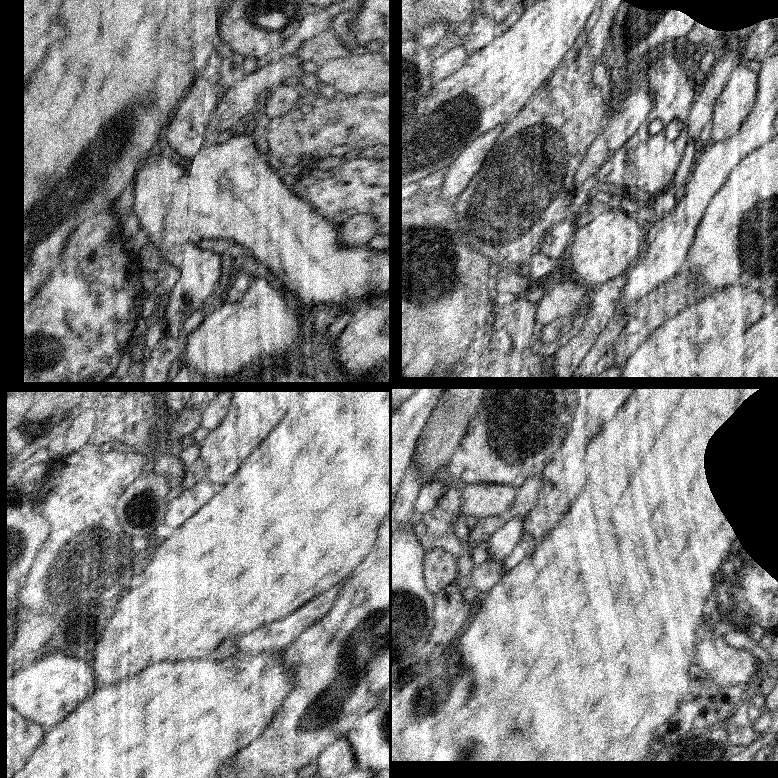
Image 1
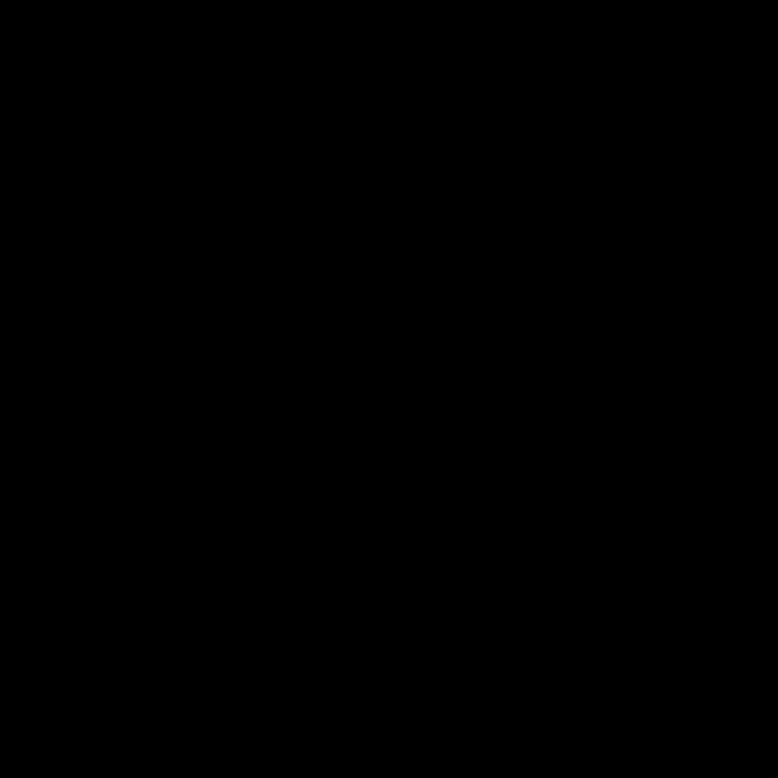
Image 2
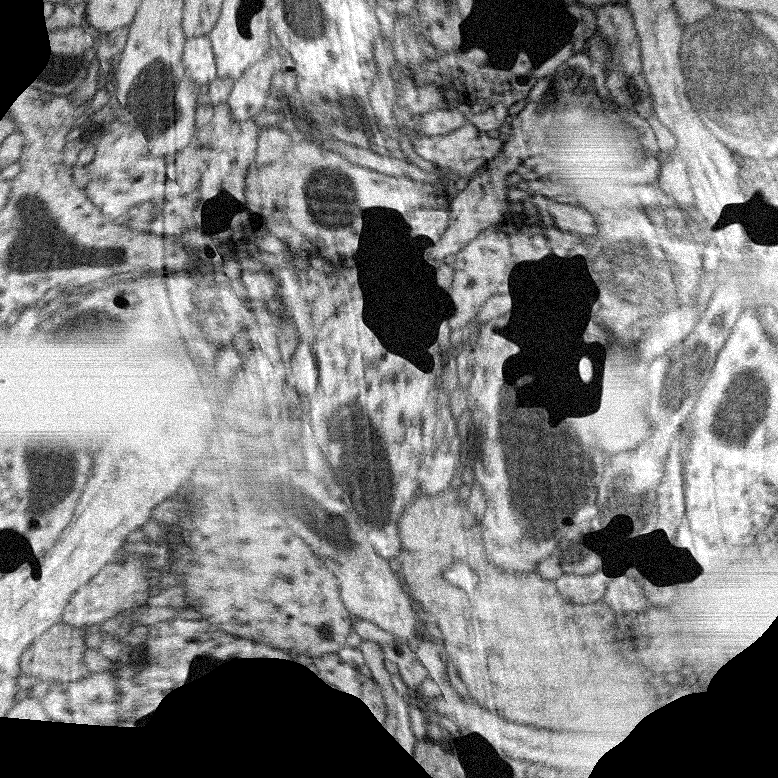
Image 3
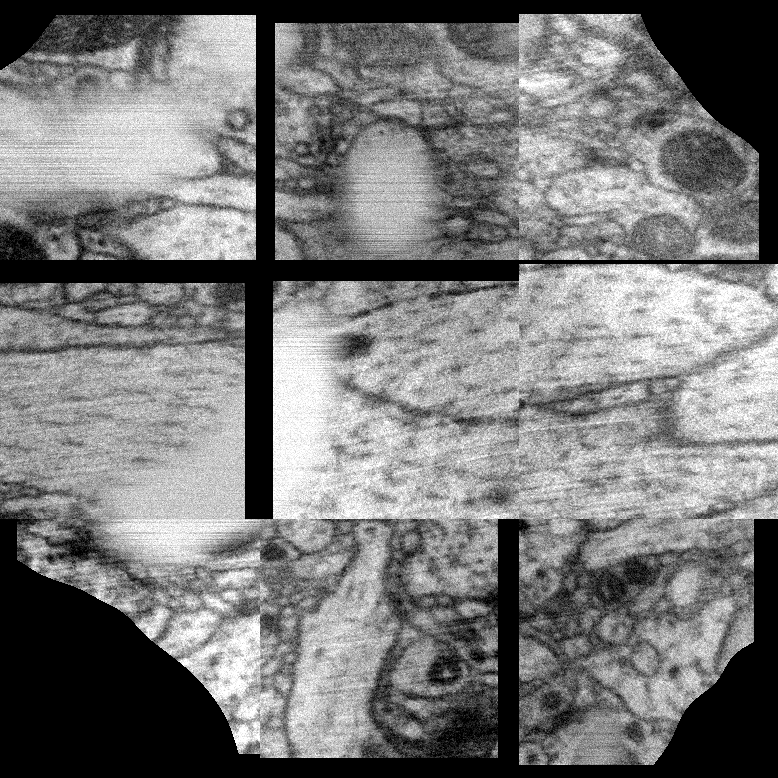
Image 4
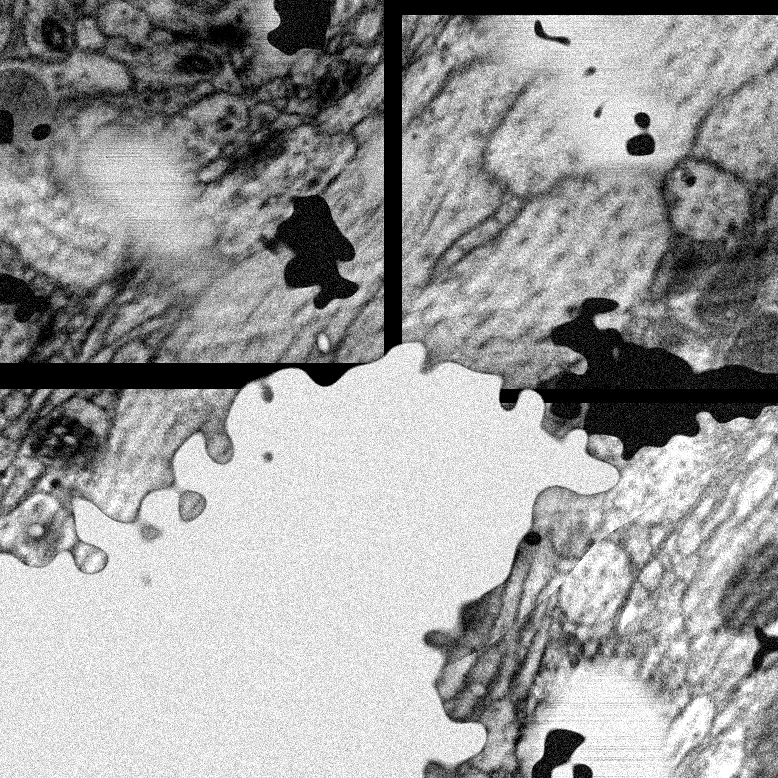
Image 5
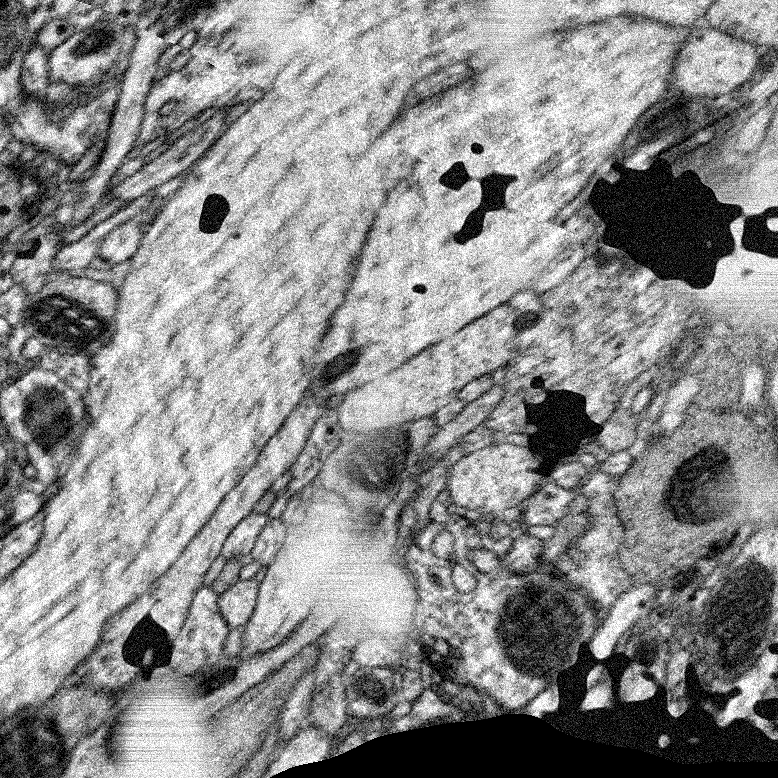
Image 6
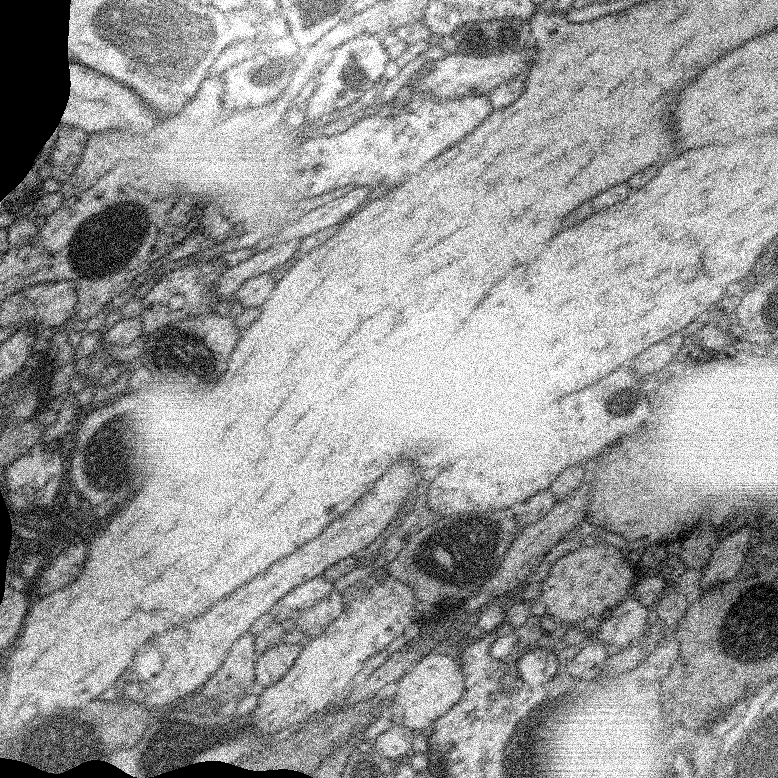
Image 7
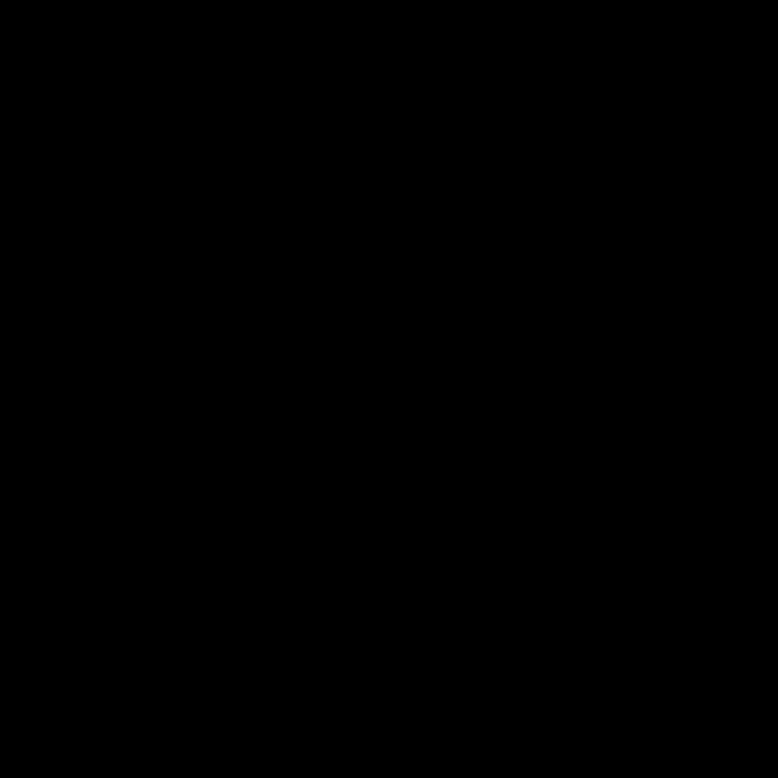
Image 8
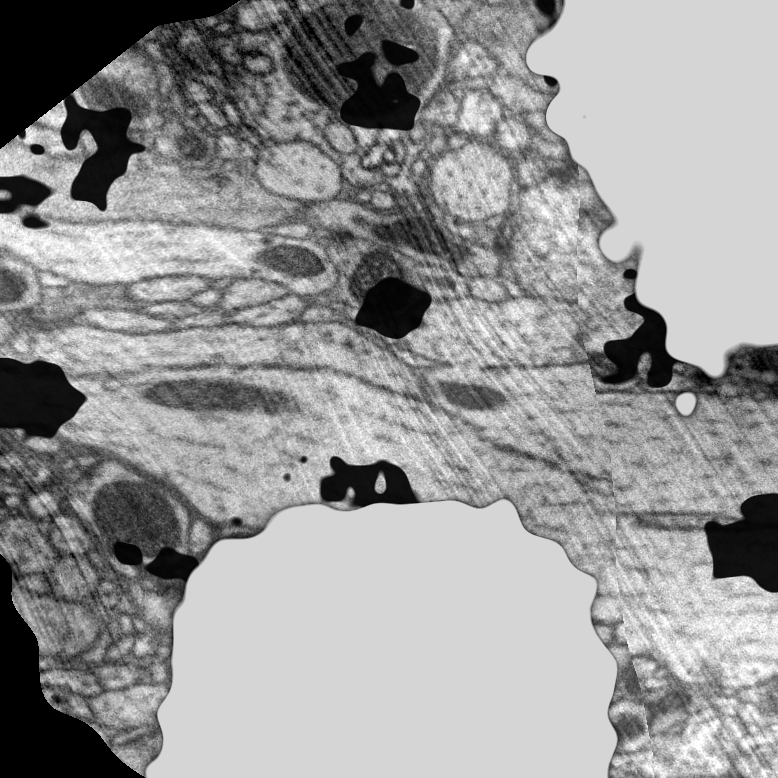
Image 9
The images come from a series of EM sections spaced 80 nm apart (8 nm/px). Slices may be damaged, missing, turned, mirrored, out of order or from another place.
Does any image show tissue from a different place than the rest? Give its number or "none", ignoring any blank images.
3

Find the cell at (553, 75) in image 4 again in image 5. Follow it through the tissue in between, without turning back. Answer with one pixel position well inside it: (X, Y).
(759, 482)

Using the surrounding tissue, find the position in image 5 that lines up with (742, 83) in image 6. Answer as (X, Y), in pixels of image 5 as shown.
(747, 224)

